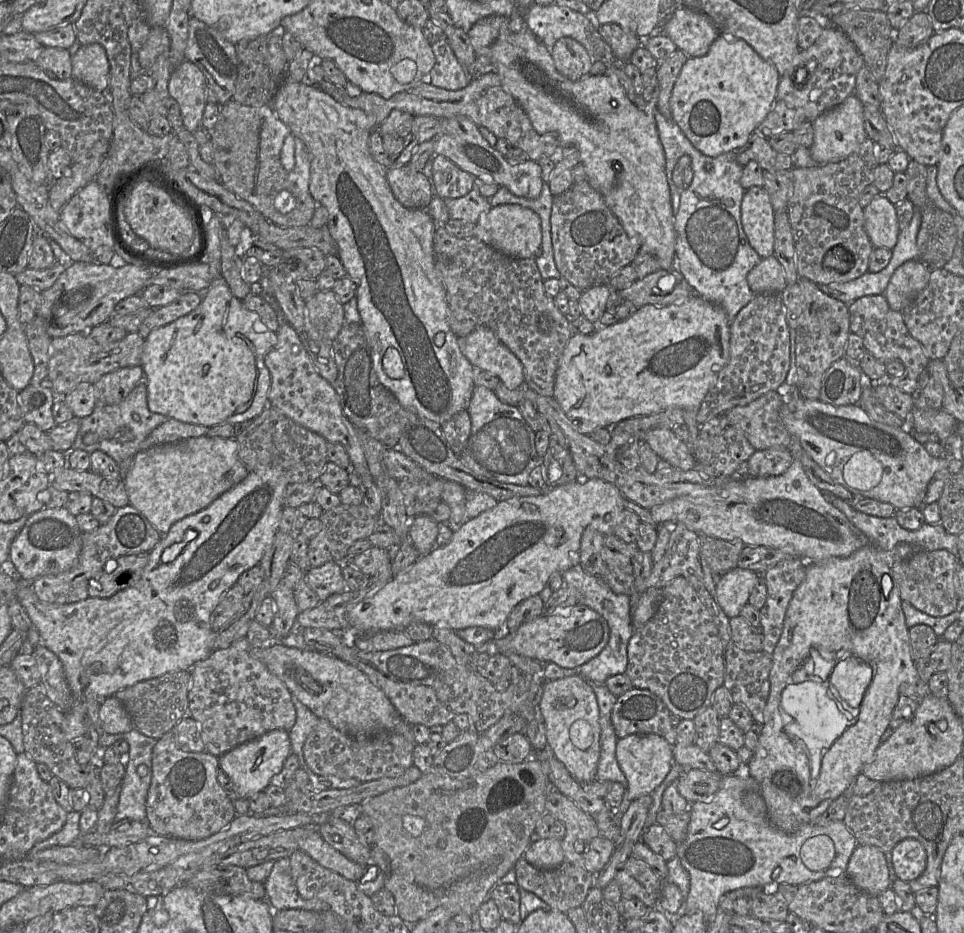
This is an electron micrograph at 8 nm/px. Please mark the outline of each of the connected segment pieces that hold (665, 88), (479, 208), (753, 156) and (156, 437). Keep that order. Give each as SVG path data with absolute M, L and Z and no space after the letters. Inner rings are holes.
M677 49L671 56L659 62L657 68L659 95L658 110L668 119L672 119L670 97L679 73L690 56Z
M474 187L463 197L443 199L450 219L459 219L476 224L482 213L489 211L490 200L483 197Z
M756 130L746 144L736 150L736 160L743 167L750 160L754 160L763 170L769 172L789 171L794 167L790 155L776 152L769 144L769 138L757 133Z
M172 418L155 428L140 444L144 451L153 446L206 436L209 428L201 425L184 423Z

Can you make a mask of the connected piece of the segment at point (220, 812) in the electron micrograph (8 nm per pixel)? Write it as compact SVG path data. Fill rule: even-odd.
M171 730L157 740L152 752L152 780L146 800L147 823L159 836L197 841L225 829L236 817L234 800L217 779L218 757L204 751L182 750Z

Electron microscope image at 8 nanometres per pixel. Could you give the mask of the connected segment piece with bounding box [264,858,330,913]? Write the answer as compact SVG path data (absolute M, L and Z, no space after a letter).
M289 858L274 862L269 876L264 881L264 887L266 901L273 911L298 909L321 913L330 910L326 902L318 899L305 900L298 894Z

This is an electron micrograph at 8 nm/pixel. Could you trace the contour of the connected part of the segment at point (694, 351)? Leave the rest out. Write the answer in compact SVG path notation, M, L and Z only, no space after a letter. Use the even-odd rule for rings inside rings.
M695 295L687 298L683 302L666 306L656 306L653 304L643 305L627 319L619 320L609 326L598 326L592 334L573 334L564 349L556 372L553 398L559 403L567 417L577 423L580 432L586 435L589 435L600 427L613 427L622 420L656 414L669 408L681 408L684 412L684 424L687 425L693 435L699 435L701 425L697 423L696 417L700 405L707 392L714 385L719 372L729 361L730 322L721 307L705 300L699 295Z

